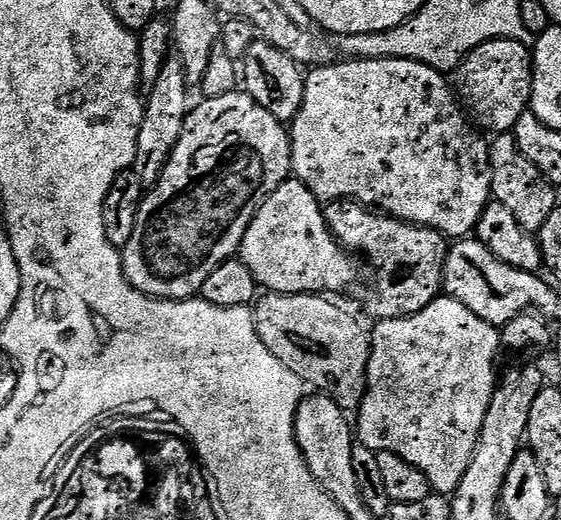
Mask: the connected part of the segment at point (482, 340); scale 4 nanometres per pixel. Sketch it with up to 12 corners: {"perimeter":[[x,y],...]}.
{"perimeter":[[447,295],[376,321],[359,444],[455,493],[501,330]]}

